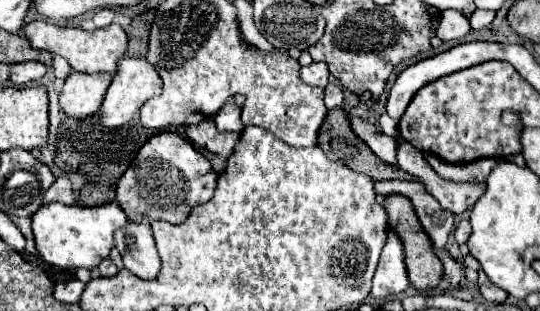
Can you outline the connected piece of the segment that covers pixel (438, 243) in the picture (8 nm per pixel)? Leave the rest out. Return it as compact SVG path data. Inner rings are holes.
M382 180L382 182L374 182L374 190L376 194L382 196L390 196L390 194L402 194L406 198L410 198L414 202L416 214L424 226L424 230L428 232L428 236L432 238L436 248L442 248L448 240L448 234L454 228L454 214L444 210L438 200L426 192L426 188L412 180L412 182L404 182L404 180Z

